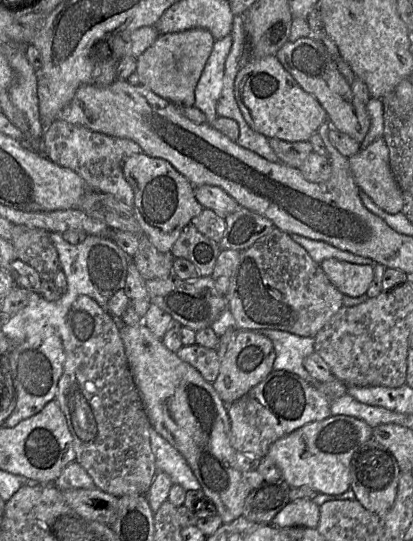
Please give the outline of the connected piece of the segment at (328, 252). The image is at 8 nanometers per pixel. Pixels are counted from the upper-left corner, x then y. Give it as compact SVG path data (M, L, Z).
M295 234L289 235L291 235L294 242L305 249L311 259L318 265L325 259L335 259L341 262L348 262L356 265L370 265L374 269L374 266L377 263L368 258L358 256L347 251L342 251L321 241L312 240Z

